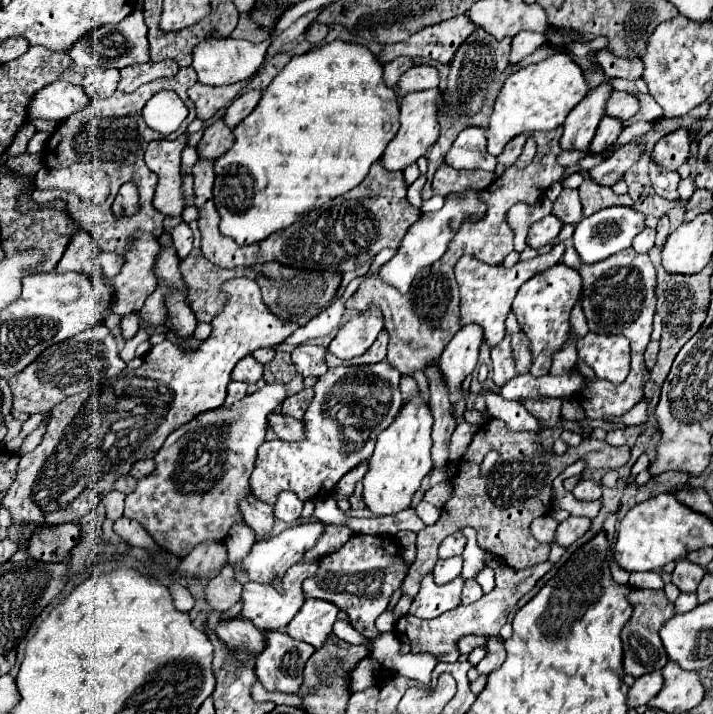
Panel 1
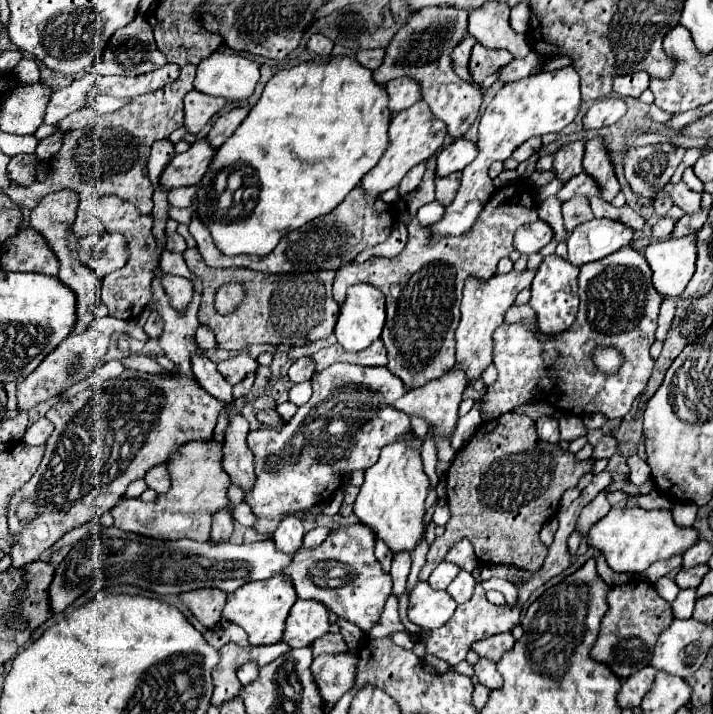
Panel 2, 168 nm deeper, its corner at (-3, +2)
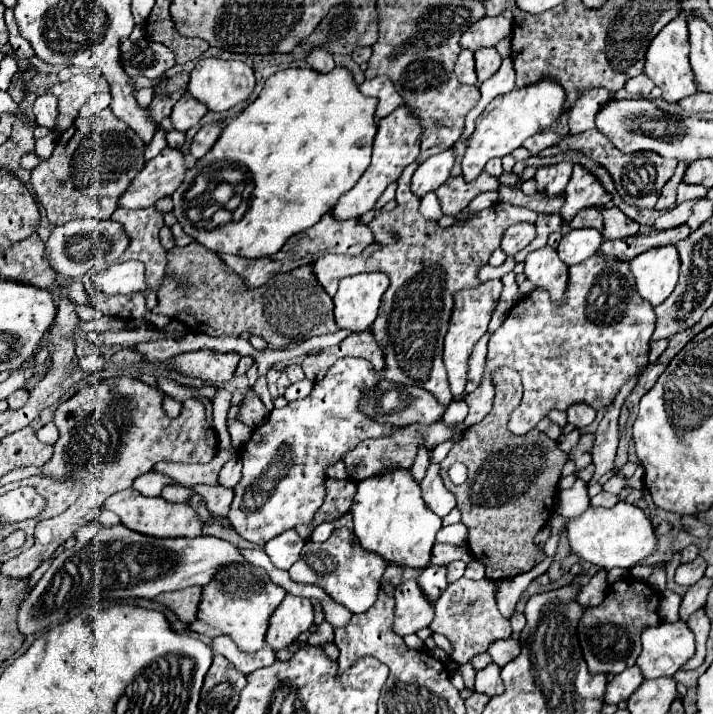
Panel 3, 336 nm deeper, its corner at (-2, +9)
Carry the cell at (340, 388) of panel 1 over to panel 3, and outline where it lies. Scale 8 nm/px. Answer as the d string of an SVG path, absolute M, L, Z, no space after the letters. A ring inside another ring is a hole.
M340 357L328 369L326 377L314 383L314 389L306 399L290 401L286 407L274 409L268 415L266 423L252 431L248 443L242 447L242 479L234 489L234 501L228 513L232 527L244 539L252 541L258 547L264 547L264 543L276 537L278 533L302 523L310 523L326 497L326 469L336 461L342 461L346 453L350 453L358 443L366 439L390 437L400 429L398 425L378 423L360 411L360 403L364 401L368 391L376 389L378 381L378 371L370 365L370 361L356 357Z

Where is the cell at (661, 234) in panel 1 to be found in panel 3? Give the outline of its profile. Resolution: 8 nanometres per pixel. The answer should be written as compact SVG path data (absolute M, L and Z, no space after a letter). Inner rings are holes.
M682 161L682 163L678 163L678 167L676 167L676 173L674 173L674 177L664 185L664 189L662 189L662 195L660 195L660 203L656 203L656 209L658 211L664 211L664 209L670 209L672 205L674 205L674 201L676 201L676 187L678 187L678 183L682 181L682 177L684 177L684 171L686 171L686 161Z

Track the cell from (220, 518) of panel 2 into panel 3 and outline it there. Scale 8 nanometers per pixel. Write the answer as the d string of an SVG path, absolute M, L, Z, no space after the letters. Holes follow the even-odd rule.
M196 485L194 487L196 493L200 493L206 499L206 507L208 513L212 513L212 517L226 517L234 491L226 489L226 487L210 487L210 485Z

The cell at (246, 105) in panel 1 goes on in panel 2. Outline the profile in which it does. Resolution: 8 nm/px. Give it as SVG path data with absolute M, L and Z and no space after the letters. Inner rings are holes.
M235 108L235 110L219 116L213 122L213 126L211 126L209 134L207 134L207 142L211 144L211 148L217 150L235 132L235 128L243 122L245 116L247 116L247 110L245 108Z

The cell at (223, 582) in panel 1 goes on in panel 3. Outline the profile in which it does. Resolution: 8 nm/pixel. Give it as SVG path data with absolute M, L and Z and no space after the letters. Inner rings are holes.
M188 587L180 591L170 591L154 597L154 601L170 607L184 623L194 623L198 617L198 607L202 601L202 587Z

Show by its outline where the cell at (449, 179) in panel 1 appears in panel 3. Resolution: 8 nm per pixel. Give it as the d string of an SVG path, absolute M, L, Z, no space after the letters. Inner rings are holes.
M482 173L478 175L478 179L466 183L462 179L462 175L458 177L450 177L444 185L440 185L434 193L438 195L438 201L442 205L444 215L458 215L462 209L466 209L466 205L484 191L498 191L500 183L498 177Z

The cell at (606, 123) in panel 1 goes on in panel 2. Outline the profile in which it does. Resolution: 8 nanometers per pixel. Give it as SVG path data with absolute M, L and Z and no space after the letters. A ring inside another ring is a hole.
M591 140L585 146L585 156L583 156L583 172L589 174L601 190L601 198L611 202L617 192L619 192L619 182L615 178L613 166L609 162L609 154L605 152L605 146L601 140Z

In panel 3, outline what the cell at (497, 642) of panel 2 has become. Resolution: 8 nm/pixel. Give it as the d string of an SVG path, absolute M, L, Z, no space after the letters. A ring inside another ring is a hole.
M502 639L502 641L494 641L488 647L488 655L492 657L492 661L496 665L506 665L512 657L517 657L520 653L520 642L516 639Z

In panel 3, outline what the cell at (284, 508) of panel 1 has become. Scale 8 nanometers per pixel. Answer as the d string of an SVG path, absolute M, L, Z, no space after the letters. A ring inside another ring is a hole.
M286 529L284 533L268 541L264 545L264 551L268 553L272 565L280 569L290 569L290 565L298 561L302 547L304 547L304 539L296 533L296 529Z

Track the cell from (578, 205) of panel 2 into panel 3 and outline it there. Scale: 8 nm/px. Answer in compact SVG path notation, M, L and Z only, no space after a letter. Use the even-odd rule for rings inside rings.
M586 207L580 209L578 215L570 221L572 229L582 229L582 227L598 227L598 231L602 231L602 215L598 213L596 207Z

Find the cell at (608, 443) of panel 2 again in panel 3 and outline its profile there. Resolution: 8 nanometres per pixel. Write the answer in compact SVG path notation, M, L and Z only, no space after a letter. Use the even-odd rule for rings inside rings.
M586 433L586 435L582 435L578 447L568 453L570 459L576 461L576 469L584 469L592 463L592 455L590 455L592 447L594 447L594 433Z

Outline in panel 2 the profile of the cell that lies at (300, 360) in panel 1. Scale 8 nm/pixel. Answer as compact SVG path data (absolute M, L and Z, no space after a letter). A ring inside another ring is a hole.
M299 358L297 362L293 362L293 366L287 372L287 378L295 384L307 382L307 380L311 380L311 376L313 376L313 360L311 358Z

